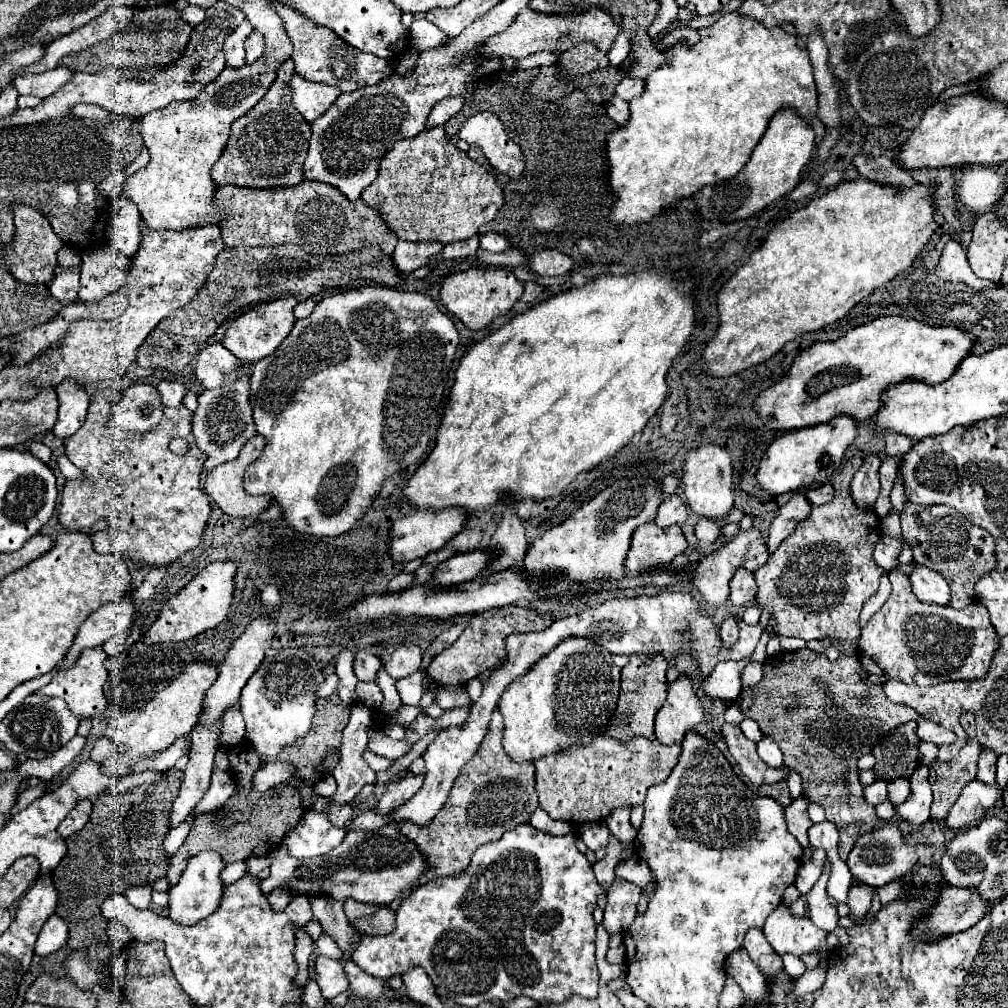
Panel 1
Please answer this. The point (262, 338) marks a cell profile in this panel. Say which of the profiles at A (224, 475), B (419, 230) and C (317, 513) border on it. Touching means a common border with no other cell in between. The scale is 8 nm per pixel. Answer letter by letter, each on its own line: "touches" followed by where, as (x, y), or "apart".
A: apart
B: apart
C: touches (278, 346)

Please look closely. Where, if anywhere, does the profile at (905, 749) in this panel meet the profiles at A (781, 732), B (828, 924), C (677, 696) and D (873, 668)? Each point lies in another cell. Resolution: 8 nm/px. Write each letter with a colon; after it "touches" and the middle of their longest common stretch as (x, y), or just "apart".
A: touches (889, 731)
B: apart
C: apart
D: apart

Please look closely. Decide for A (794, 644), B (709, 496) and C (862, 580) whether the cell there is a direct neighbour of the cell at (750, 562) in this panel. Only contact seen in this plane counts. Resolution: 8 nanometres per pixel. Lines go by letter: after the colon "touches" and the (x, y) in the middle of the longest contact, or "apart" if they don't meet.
A: apart
B: apart
C: touches (762, 565)

